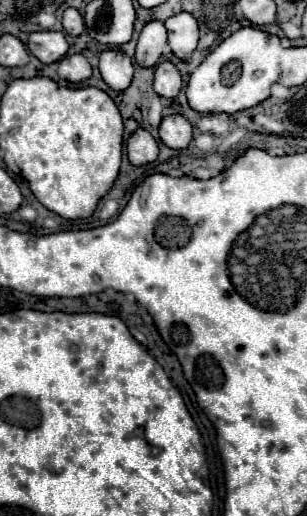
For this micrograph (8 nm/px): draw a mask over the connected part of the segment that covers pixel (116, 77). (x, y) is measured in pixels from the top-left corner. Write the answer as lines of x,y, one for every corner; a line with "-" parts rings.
115,49
103,51
99,55
99,71
105,83
115,91
127,89
133,81
133,61
123,51

